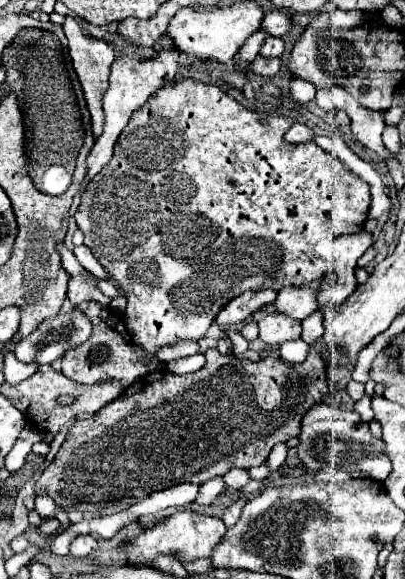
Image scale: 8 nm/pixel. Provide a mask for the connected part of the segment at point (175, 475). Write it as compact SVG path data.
M313 343L307 359L293 365L279 357L265 357L253 363L251 359L221 355L213 347L207 349L205 367L195 373L175 375L167 369L153 371L129 385L113 403L105 405L93 417L77 419L69 427L59 453L41 473L35 493L47 491L59 507L71 507L79 501L109 501L109 497L145 499L153 491L171 485L205 483L207 479L225 475L233 467L257 467L267 459L273 445L297 437L305 413L333 391L329 385L327 361L321 351L323 345Z

